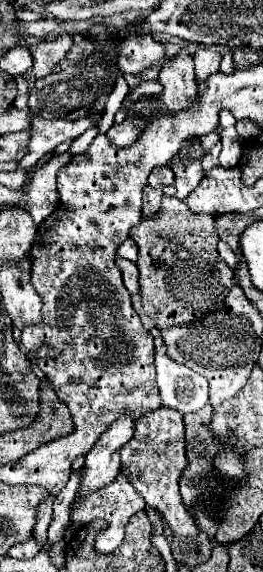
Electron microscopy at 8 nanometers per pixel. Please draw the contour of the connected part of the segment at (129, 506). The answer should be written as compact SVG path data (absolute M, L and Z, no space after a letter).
M119 472L119 478L115 478L115 482L101 486L91 494L77 494L71 508L71 524L67 528L65 538L73 538L75 532L93 518L105 518L109 526L123 528L125 522L143 508L143 496L133 490L131 482L127 482L127 476Z

